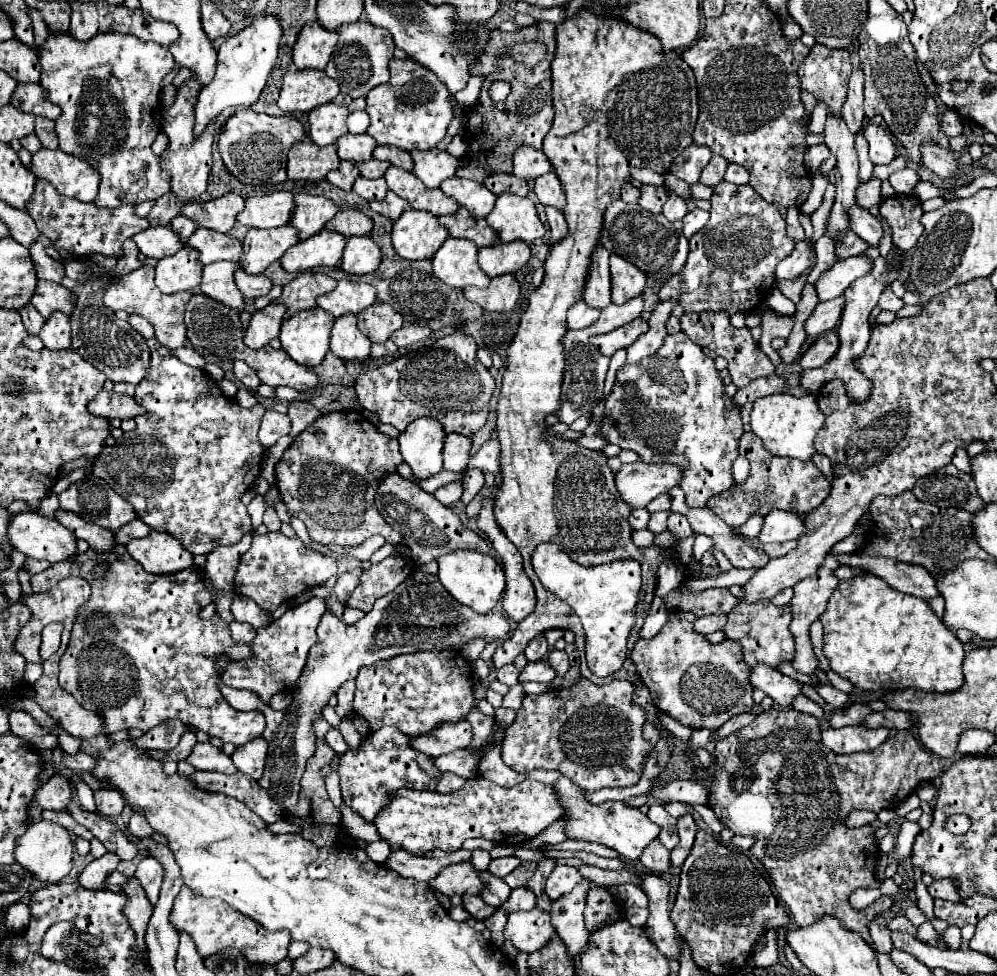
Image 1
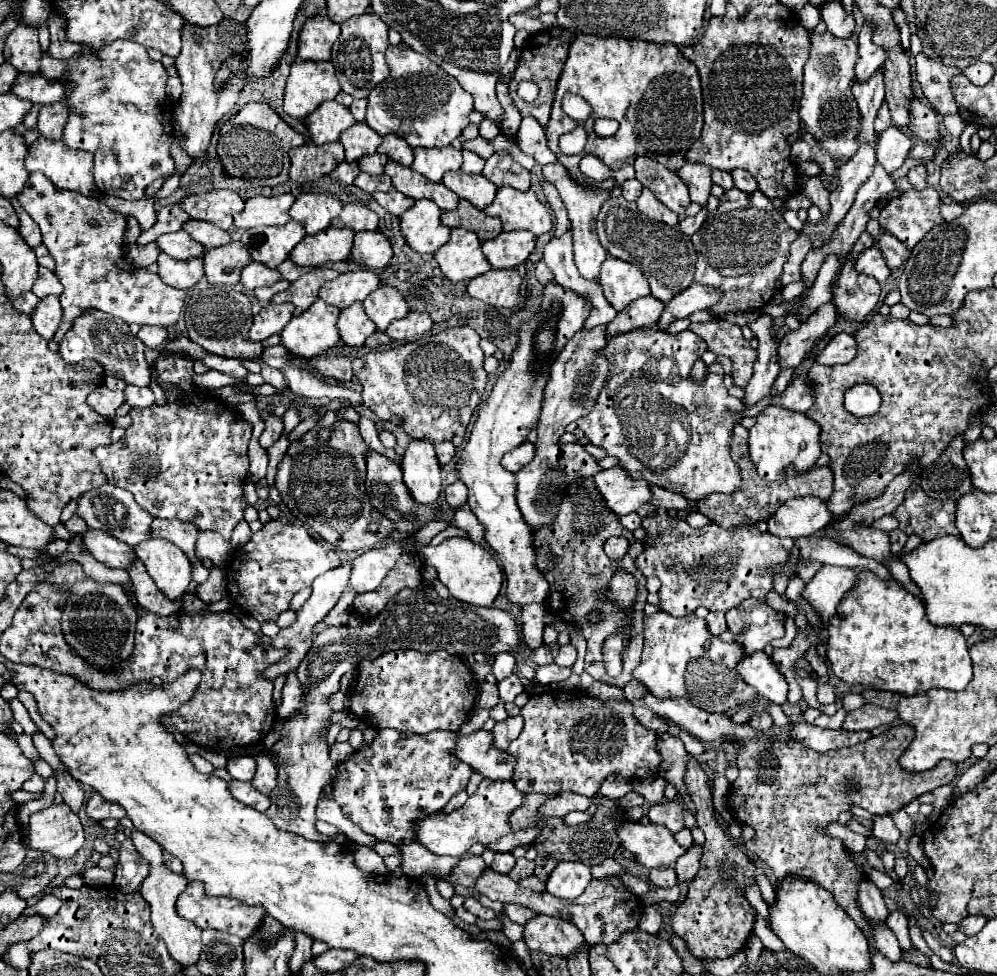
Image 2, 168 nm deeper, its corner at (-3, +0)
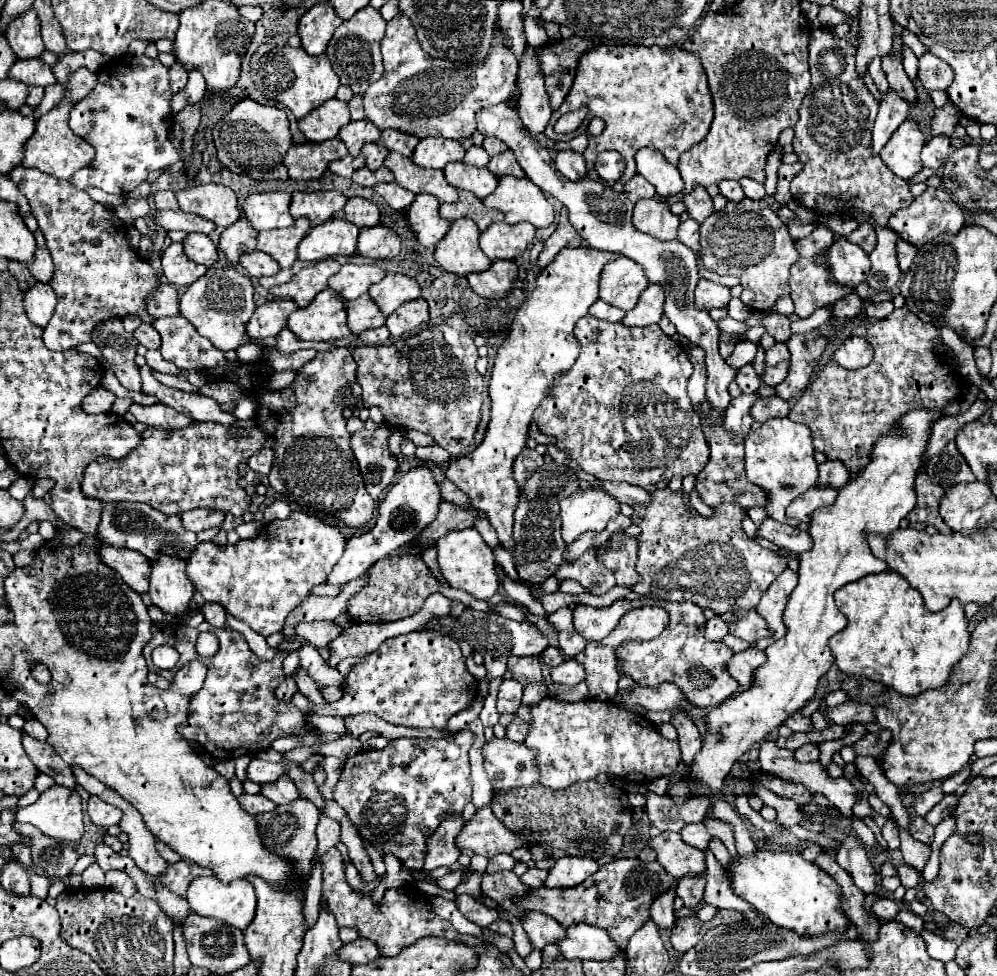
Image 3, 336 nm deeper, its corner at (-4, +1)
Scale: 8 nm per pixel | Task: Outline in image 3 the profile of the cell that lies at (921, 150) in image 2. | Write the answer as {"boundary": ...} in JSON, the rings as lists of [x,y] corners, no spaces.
{"boundary":[[[948,100],[946,106],[934,110],[934,118],[932,118],[932,124],[930,124],[932,136],[936,136],[938,132],[950,136],[952,130],[956,128],[958,120],[960,120],[960,110],[956,110],[956,106]]]}

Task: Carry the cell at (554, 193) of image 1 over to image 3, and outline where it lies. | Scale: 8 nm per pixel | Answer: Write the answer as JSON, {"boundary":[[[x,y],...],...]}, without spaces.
{"boundary":[[[562,208],[562,214],[560,214],[560,220],[558,220],[558,226],[556,226],[556,232],[546,240],[544,244],[544,250],[540,252],[538,260],[536,260],[536,266],[542,270],[546,268],[554,256],[564,248],[564,246],[578,246],[582,240],[580,236],[576,234],[576,230],[572,228],[572,224],[568,222],[568,210]]]}

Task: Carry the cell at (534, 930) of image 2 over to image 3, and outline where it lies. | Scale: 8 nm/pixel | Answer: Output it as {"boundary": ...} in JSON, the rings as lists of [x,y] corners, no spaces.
{"boundary":[[[588,924],[570,926],[558,948],[568,960],[610,960],[622,952],[606,930]]]}

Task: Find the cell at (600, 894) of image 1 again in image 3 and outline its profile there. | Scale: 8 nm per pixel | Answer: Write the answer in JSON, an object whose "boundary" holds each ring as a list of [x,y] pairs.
{"boundary":[[[618,858],[600,866],[598,872],[588,878],[588,882],[582,882],[572,890],[556,890],[542,886],[522,898],[518,906],[528,912],[544,912],[556,922],[560,922],[564,928],[580,922],[604,928],[624,950],[632,934],[650,920],[652,898],[656,898],[656,894],[664,894],[664,890],[676,890],[676,886],[678,878],[672,878],[656,860],[642,862],[638,858]]]}

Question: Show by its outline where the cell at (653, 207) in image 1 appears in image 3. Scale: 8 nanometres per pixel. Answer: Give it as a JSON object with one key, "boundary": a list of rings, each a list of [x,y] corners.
{"boundary":[[[644,198],[642,202],[636,202],[632,224],[644,232],[652,234],[660,240],[674,240],[676,230],[680,224],[680,218],[670,212],[670,206],[656,198]]]}

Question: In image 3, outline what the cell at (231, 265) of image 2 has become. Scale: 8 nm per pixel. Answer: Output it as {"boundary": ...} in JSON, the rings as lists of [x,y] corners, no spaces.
{"boundary":[[[242,216],[238,222],[228,226],[220,234],[220,248],[232,264],[238,264],[240,254],[252,252],[256,248],[256,234],[258,234],[258,230],[254,230],[248,224],[248,220]]]}

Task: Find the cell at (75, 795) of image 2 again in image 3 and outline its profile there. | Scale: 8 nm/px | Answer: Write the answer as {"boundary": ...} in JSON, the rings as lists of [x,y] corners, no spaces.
{"boundary":[[[22,732],[22,744],[24,744],[26,754],[30,756],[30,760],[36,764],[40,772],[52,776],[62,786],[76,788],[76,780],[70,766],[52,750],[52,746],[48,746],[48,742],[40,742],[28,736],[26,732]]]}

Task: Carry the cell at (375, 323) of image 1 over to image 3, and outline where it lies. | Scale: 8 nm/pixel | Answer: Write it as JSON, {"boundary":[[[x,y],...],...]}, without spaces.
{"boundary":[[[388,272],[380,282],[368,288],[372,300],[380,306],[380,310],[390,316],[400,304],[414,300],[420,296],[420,286],[414,278],[398,272]]]}

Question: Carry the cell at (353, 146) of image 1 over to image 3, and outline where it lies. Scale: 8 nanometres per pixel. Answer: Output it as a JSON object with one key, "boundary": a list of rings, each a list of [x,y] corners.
{"boundary":[[[350,120],[346,126],[340,128],[338,138],[346,144],[350,156],[358,156],[364,144],[376,142],[380,138],[380,130],[370,120],[360,120],[360,122]]]}

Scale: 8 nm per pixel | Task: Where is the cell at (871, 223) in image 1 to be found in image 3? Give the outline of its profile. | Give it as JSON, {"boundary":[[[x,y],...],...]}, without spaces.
{"boundary":[[[898,240],[898,262],[900,262],[902,272],[906,272],[912,266],[912,260],[914,260],[916,252],[918,252],[916,246],[912,246],[912,244],[904,242],[904,240]]]}

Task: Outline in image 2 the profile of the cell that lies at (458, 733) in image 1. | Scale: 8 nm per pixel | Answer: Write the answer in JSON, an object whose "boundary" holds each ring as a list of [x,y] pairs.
{"boundary":[[[477,729],[471,735],[457,733],[457,747],[453,755],[481,771],[487,779],[511,779],[515,761],[505,751],[495,749],[491,739],[491,733],[485,729]]]}

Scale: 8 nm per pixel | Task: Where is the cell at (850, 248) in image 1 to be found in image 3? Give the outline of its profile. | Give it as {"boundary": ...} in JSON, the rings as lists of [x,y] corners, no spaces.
{"boundary":[[[860,224],[852,234],[846,236],[852,244],[858,244],[860,248],[864,248],[864,252],[872,252],[874,246],[876,246],[876,232],[874,232],[874,226],[870,224]]]}

